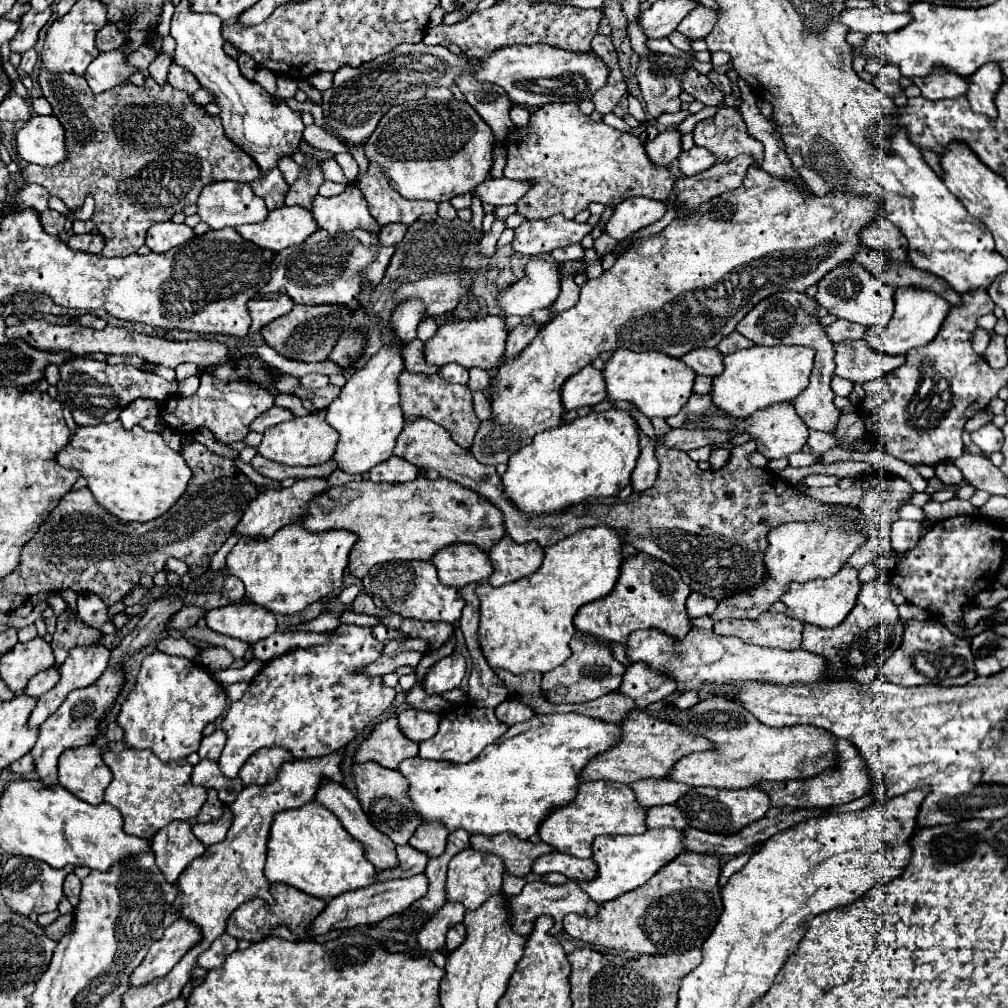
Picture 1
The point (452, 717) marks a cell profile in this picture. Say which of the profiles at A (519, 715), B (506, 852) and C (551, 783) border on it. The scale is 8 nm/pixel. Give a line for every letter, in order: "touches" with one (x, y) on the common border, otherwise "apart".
A: touches (498, 718)
B: apart
C: touches (465, 762)

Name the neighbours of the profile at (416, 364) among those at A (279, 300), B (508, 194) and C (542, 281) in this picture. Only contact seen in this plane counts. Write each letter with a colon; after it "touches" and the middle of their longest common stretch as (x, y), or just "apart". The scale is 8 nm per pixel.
A: apart
B: apart
C: apart

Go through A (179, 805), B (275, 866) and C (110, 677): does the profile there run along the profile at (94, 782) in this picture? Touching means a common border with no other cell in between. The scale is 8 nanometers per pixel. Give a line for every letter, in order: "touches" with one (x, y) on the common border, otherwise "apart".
A: touches (111, 776)
B: apart
C: touches (62, 752)

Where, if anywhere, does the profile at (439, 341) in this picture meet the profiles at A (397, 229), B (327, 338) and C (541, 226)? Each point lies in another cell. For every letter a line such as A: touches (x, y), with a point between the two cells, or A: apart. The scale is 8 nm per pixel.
A: apart
B: apart
C: apart

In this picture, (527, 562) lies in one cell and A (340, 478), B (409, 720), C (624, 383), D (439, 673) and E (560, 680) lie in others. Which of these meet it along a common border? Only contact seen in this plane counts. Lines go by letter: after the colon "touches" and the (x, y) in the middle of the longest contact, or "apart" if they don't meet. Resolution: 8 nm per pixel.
A: apart
B: apart
C: apart
D: apart
E: apart

